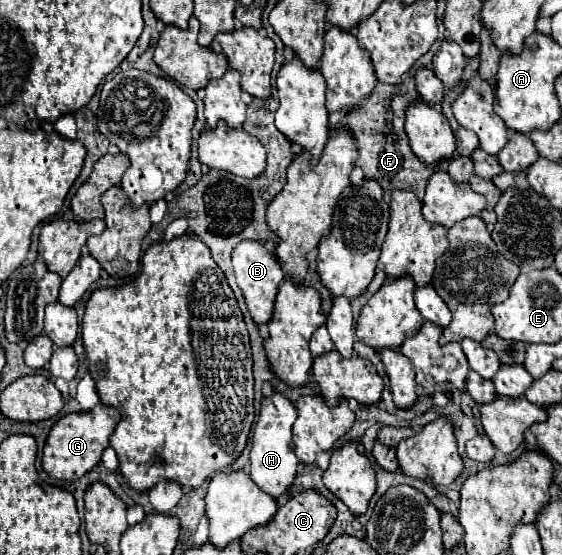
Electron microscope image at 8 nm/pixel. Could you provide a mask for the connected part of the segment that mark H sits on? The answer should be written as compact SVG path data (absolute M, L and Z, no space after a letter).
M273 392L269 398L261 400L261 412L253 428L251 478L261 490L271 494L273 498L279 498L293 484L293 478L297 474L299 460L293 452L293 440L291 440L291 428L295 420L297 420L297 410L289 402L289 398L283 396L281 392Z

